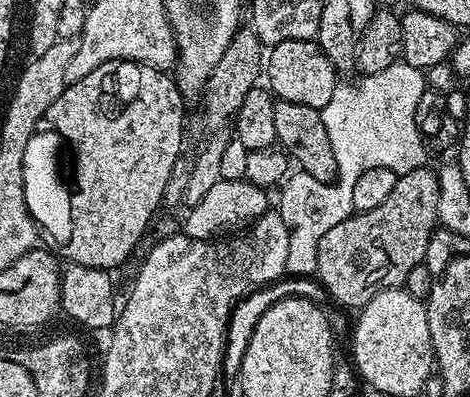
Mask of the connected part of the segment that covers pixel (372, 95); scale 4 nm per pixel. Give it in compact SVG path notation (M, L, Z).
M395 62L387 66L387 70L379 70L375 74L364 74L360 79L354 84L338 83L335 94L331 94L331 102L327 102L327 106L320 108L323 126L327 126L327 138L331 138L331 150L335 150L335 166L337 167L335 182L318 181L306 172L297 170L285 178L283 187L280 189L282 192L279 196L277 211L283 218L283 222L287 222L289 231L285 271L292 277L313 276L313 273L309 271L309 264L318 266L320 238L353 214L351 190L355 190L355 182L359 179L359 174L382 168L391 170L399 177L416 168L426 167L425 146L427 150L427 144L419 126L415 126L415 106L419 106L419 98L423 98L425 93L426 73L410 64Z

